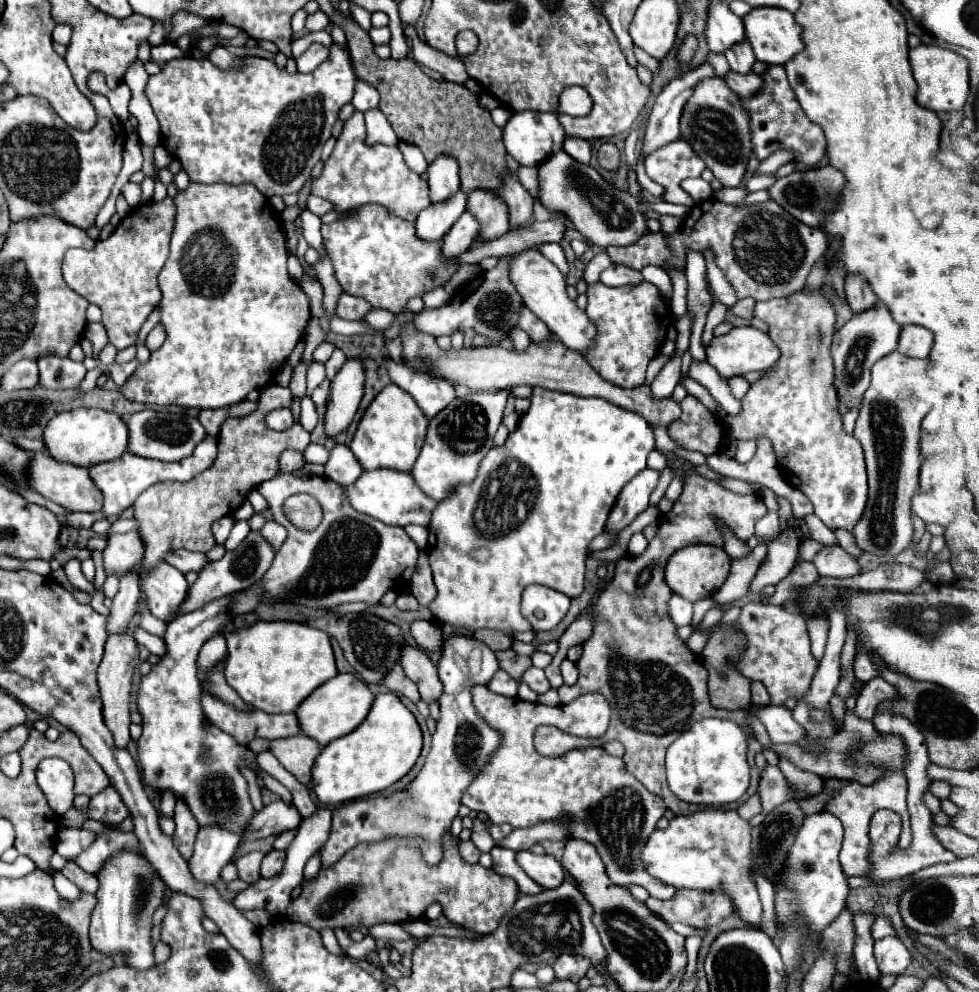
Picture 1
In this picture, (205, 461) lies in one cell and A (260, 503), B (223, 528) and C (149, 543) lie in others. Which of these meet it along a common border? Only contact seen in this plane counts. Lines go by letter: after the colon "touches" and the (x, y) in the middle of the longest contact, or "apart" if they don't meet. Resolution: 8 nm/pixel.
A: apart
B: apart
C: touches (181, 481)

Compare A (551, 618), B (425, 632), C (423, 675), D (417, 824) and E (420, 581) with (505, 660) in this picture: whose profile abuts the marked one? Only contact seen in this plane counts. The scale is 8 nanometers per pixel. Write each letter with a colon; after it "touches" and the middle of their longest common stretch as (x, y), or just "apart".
A: apart
B: apart
C: apart
D: touches (497, 660)
E: apart

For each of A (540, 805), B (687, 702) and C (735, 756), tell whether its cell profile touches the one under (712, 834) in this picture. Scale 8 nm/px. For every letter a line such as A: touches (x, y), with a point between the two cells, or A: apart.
A: touches (646, 868)
B: touches (689, 813)
C: touches (713, 807)

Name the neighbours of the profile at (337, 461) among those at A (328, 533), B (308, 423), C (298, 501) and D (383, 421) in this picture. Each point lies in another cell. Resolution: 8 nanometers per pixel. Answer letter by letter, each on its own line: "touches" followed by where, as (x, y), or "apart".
A: touches (332, 480)
B: apart
C: apart
D: touches (356, 458)

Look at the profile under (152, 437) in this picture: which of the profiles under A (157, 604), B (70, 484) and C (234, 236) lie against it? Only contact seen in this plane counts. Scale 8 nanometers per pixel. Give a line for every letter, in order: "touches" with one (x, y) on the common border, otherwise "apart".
A: apart
B: apart
C: touches (155, 406)

